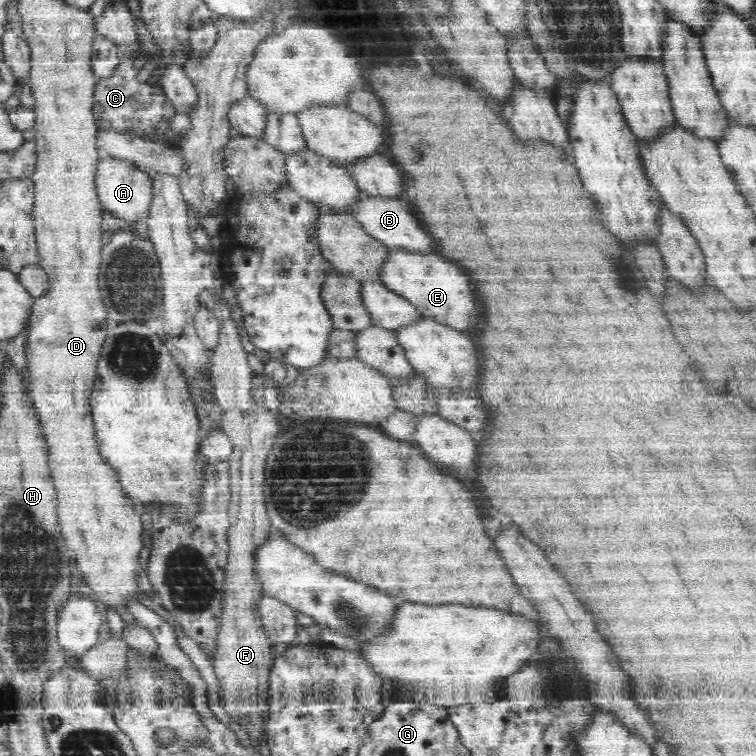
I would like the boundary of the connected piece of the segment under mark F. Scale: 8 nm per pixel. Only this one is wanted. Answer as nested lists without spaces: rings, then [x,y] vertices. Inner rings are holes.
[[[216,294],[212,296],[213,311],[219,322],[218,338],[212,348],[212,389],[215,403],[222,410],[221,428],[226,431],[233,446],[228,460],[232,496],[229,504],[230,524],[226,532],[226,564],[222,576],[222,609],[212,663],[220,681],[219,696],[225,712],[233,721],[242,724],[253,740],[259,742],[264,733],[262,712],[266,709],[272,643],[264,629],[260,603],[266,594],[256,568],[257,552],[270,542],[273,535],[265,499],[265,470],[267,456],[276,440],[278,423],[275,413],[266,410],[252,397],[252,380],[256,373],[248,365],[248,352],[243,349],[240,327],[231,315],[230,306],[224,299],[218,300]],[[244,715],[250,717],[250,723],[241,723]]]

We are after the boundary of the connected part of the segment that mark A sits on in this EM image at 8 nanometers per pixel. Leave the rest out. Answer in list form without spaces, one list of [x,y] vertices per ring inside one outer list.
[[[102,156],[95,181],[100,201],[106,212],[109,211],[130,223],[149,219],[150,207],[156,198],[159,183],[156,175],[138,169],[128,160]]]

